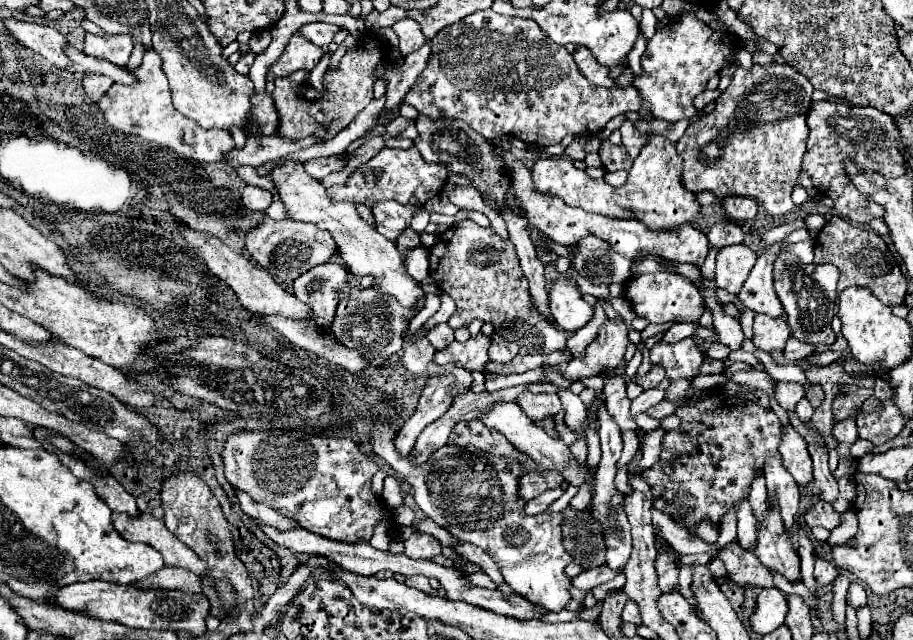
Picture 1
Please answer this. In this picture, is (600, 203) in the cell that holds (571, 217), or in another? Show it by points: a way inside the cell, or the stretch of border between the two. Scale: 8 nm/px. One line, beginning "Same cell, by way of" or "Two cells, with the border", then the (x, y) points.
Two cells, with the border (532, 180), (539, 194), (559, 197), (570, 207), (577, 207), (588, 213), (597, 213), (616, 219), (637, 219), (649, 229)

